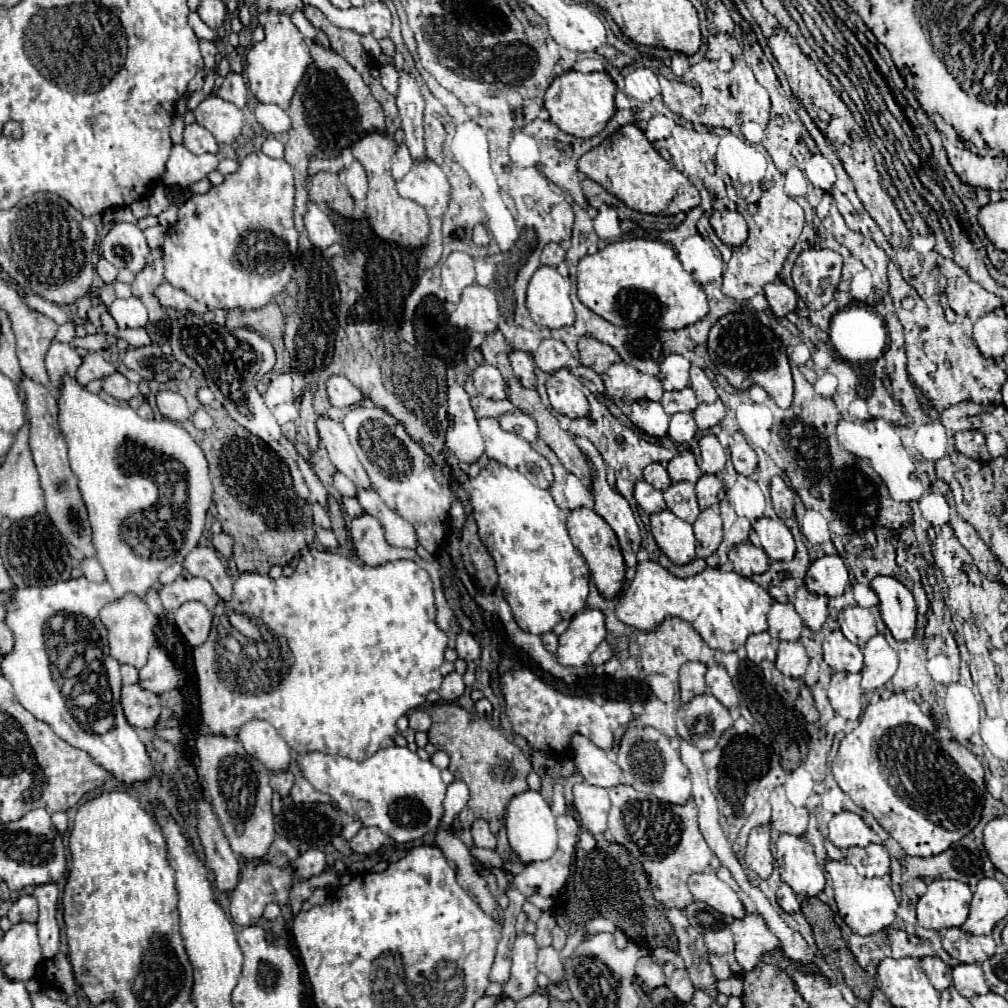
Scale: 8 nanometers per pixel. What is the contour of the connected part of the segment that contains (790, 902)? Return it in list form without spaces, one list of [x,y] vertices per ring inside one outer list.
[[[781,884],[781,886],[779,886],[779,890],[777,890],[777,904],[779,904],[787,914],[799,912],[799,898],[797,898],[797,894],[795,894],[787,884]]]

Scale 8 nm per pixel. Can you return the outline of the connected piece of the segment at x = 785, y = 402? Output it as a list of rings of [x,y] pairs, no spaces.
[[[733,312],[733,314],[719,318],[709,332],[707,350],[719,374],[725,376],[733,388],[747,390],[753,384],[757,384],[775,400],[779,408],[791,406],[793,378],[791,378],[791,368],[789,368],[789,360],[785,354],[785,346],[755,316],[747,312]]]

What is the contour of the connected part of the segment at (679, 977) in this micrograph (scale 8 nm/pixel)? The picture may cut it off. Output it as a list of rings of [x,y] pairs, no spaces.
[[[675,970],[675,972],[671,974],[671,978],[667,980],[667,988],[669,988],[683,1004],[691,1002],[693,992],[695,992],[695,986],[691,984],[687,970]]]

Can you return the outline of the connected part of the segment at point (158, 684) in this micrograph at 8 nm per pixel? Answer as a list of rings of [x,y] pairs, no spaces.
[[[153,646],[147,664],[139,668],[139,684],[153,694],[163,694],[167,690],[179,688],[179,682],[179,670],[175,668],[169,654],[163,648]]]

